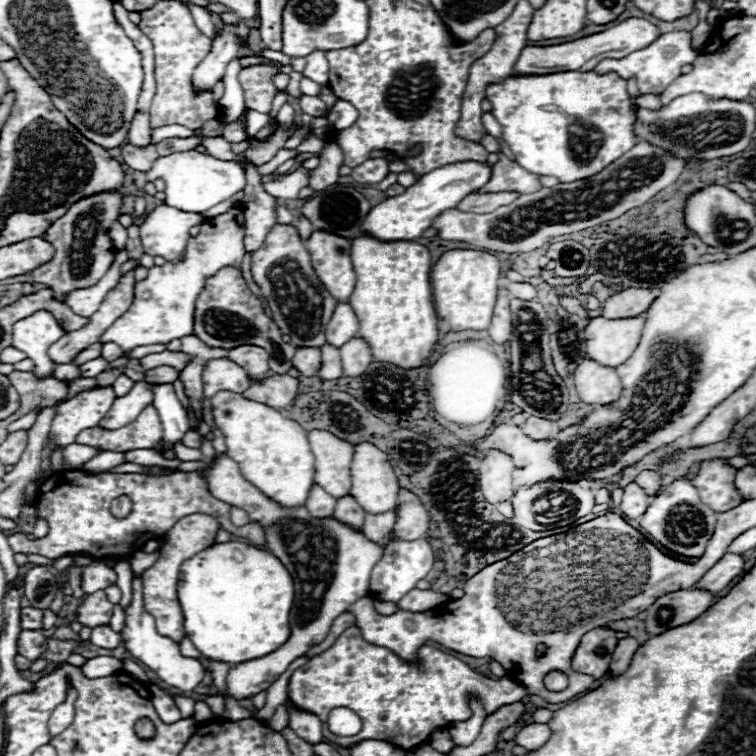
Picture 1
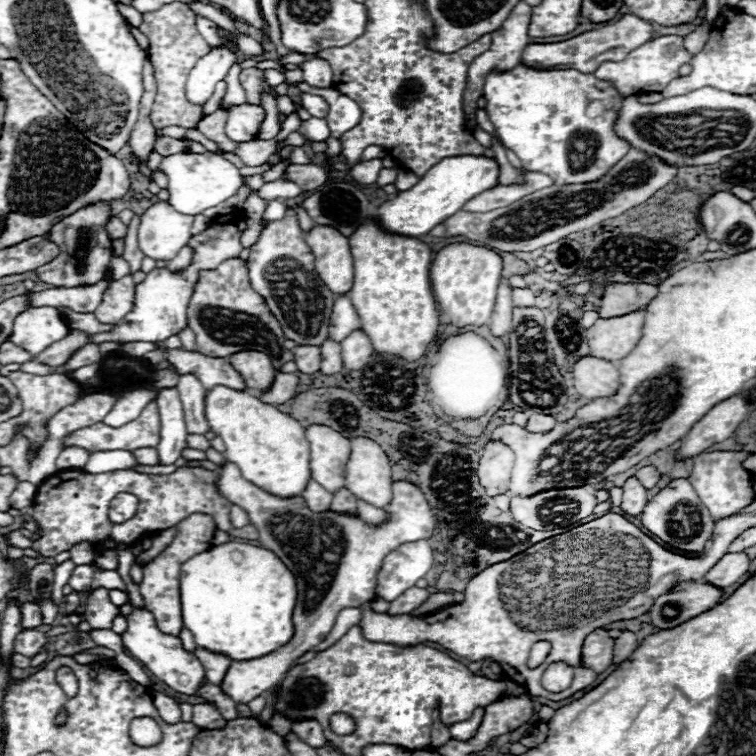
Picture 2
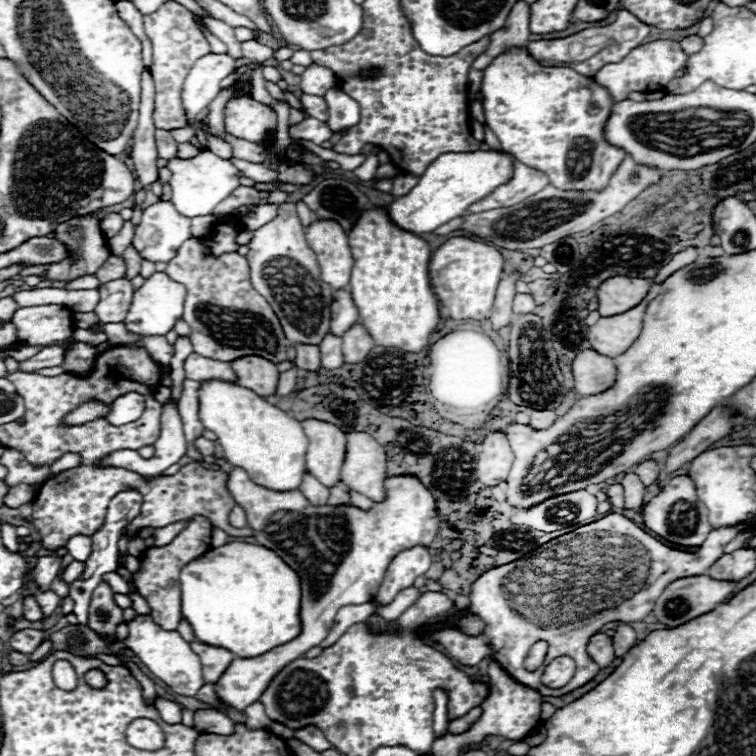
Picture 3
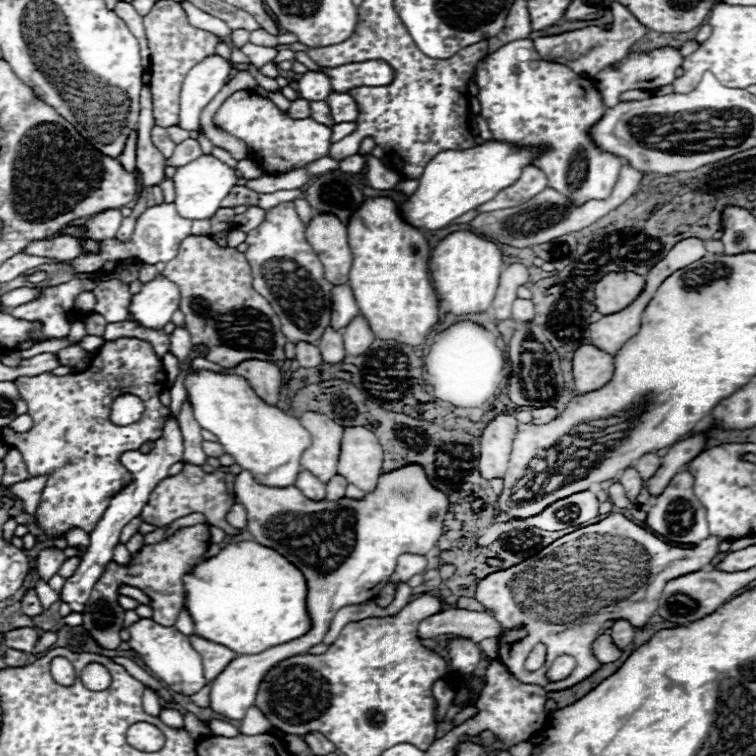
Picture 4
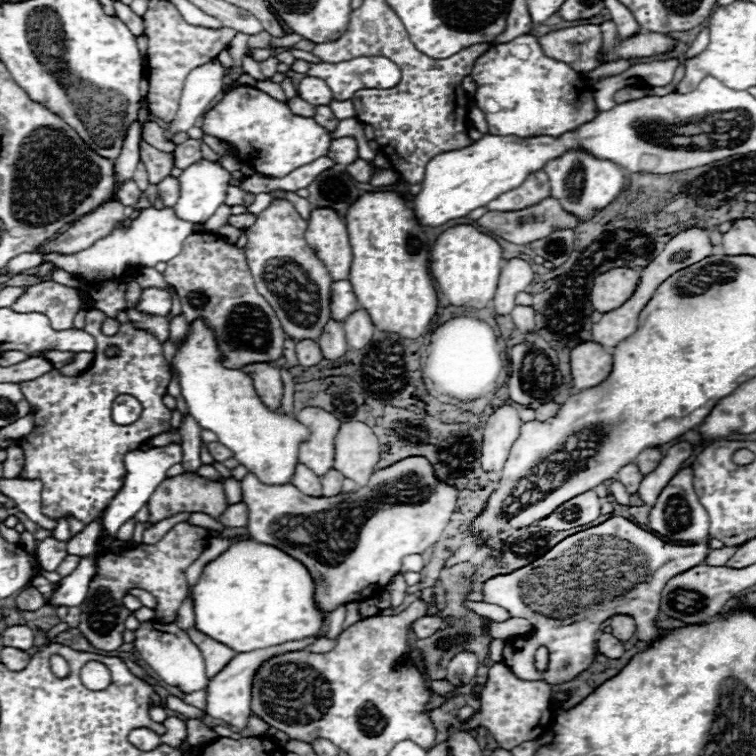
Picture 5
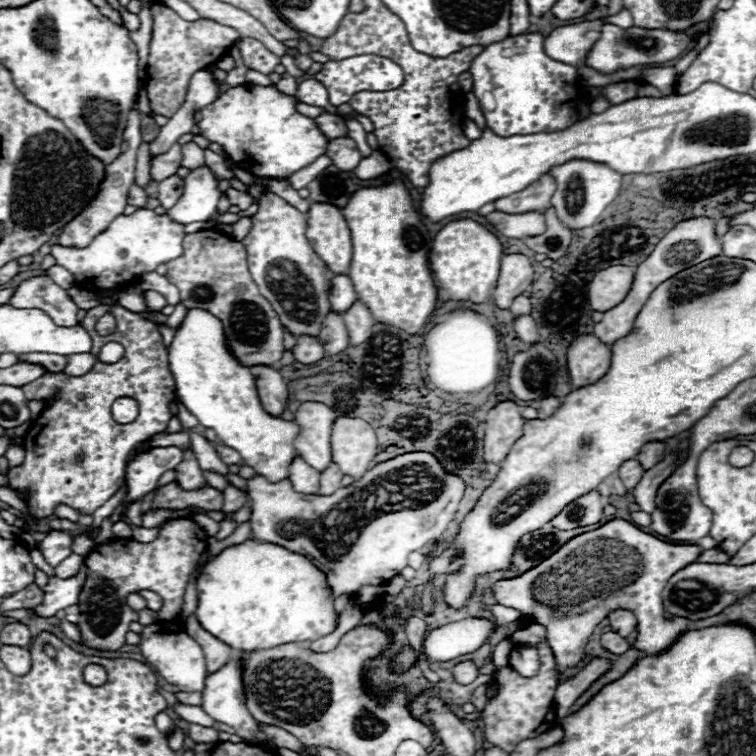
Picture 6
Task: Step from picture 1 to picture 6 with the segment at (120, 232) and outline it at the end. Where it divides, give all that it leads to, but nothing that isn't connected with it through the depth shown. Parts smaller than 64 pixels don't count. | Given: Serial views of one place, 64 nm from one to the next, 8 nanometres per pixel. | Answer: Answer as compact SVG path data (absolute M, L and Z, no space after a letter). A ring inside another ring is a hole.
M132 110L128 114L128 124L124 130L124 142L122 142L122 152L120 156L106 166L106 182L102 182L102 194L98 194L98 198L94 198L94 202L90 202L90 206L78 214L78 218L74 218L74 222L68 222L62 230L62 234L58 236L58 244L60 246L78 246L78 248L86 248L98 234L102 234L110 222L122 214L124 206L126 206L126 190L128 186L134 184L134 170L136 170L136 152L142 144L142 136L140 136L140 112Z

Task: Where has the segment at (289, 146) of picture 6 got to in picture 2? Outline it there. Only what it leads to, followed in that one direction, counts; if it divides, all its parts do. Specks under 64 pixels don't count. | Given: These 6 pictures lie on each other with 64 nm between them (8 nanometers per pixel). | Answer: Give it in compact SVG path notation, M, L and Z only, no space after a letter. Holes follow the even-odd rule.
M242 104L228 112L226 122L226 136L234 142L248 142L254 140L258 134L258 128L264 120L264 108ZM310 118L310 120L302 122L298 132L302 136L306 136L308 140L314 140L314 142L322 142L330 136L330 128L328 128L326 120L322 120L322 118Z

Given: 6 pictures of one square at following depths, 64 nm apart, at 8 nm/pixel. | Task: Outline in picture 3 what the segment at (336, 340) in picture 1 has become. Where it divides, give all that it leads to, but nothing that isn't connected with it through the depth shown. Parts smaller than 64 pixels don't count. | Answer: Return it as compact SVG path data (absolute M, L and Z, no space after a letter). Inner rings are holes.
M334 290L334 318L330 320L330 332L334 336L344 336L354 324L358 324L358 308L348 290Z

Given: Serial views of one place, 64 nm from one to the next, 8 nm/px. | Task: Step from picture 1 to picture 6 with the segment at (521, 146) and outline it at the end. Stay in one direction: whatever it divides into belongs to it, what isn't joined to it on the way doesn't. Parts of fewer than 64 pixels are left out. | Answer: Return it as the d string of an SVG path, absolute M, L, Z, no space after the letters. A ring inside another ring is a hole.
M520 34L490 44L470 64L474 96L478 98L488 128L498 136L558 132L588 118L590 106L584 98L574 98L574 72L574 66L546 56L542 34ZM568 160L560 166L550 168L548 174L556 182L556 192L550 204L556 210L556 216L560 218L560 222L572 230L592 226L596 218L602 214L602 210L618 196L622 186L622 174L618 174L606 164L598 164L590 160Z

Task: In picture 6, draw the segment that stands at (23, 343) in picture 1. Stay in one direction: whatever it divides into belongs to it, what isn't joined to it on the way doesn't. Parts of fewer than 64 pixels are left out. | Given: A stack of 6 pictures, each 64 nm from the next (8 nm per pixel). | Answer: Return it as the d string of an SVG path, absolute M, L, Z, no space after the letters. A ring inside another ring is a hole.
M48 276L24 280L16 288L14 296L10 298L10 304L14 308L44 310L46 314L50 314L50 318L56 326L70 328L70 326L78 324L76 314L80 308L68 296L68 292L64 288L60 288L58 284L54 284L52 278L48 278Z

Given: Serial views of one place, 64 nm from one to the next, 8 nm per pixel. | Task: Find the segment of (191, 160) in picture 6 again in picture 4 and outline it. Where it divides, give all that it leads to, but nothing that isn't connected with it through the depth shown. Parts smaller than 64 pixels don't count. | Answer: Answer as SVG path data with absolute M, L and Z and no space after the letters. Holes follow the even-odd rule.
M192 138L176 144L176 150L174 150L174 156L168 160L168 166L182 166L184 162L188 160L196 160L198 156L202 156L202 150L200 150L200 144Z

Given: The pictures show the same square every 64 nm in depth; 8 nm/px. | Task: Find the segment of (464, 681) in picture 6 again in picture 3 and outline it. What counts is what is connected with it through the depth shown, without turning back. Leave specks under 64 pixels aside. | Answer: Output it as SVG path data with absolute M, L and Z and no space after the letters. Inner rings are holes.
M610 512L596 522L542 544L520 560L490 568L478 580L474 580L468 594L468 610L486 622L486 628L480 636L468 636L452 626L434 630L418 628L416 634L420 640L440 642L448 650L450 658L464 666L474 666L480 660L490 658L498 662L516 682L540 692L542 696L564 696L588 684L598 674L598 666L594 666L586 654L586 644L592 634L596 634L608 622L636 622L648 616L654 596L662 594L662 590L678 578L706 574L706 570L722 556L724 546L748 526L750 522L742 522L738 526L712 530L698 552L690 554L664 546L626 516ZM608 596L632 598L620 600L622 604L616 608L608 608ZM538 640L546 640L550 648L546 664L530 674L524 668L524 660L530 646ZM558 656L570 656L576 664L576 674L568 682L568 688L550 690L542 684L540 676L544 674L544 668Z

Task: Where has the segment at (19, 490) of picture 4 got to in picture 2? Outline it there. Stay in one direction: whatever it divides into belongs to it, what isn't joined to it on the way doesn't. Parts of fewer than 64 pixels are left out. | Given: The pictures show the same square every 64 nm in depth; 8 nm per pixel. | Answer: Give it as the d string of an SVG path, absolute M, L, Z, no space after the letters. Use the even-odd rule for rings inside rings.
M67 447L62 450L56 460L56 468L58 471L82 469L90 454L79 447ZM78 464L78 466L76 466Z

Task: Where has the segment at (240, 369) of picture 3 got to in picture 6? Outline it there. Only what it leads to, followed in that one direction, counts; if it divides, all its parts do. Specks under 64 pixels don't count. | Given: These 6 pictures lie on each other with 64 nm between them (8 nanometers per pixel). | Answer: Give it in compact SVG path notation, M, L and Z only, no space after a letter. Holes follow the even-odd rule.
M250 366L250 372L254 374L256 390L264 410L272 416L280 416L288 400L288 386L282 374L270 366Z

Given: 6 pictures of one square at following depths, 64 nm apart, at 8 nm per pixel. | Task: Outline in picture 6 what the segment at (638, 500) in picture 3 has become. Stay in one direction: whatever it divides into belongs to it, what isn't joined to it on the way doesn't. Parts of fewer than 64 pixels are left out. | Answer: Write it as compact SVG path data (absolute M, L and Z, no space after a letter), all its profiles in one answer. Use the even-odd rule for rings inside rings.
M630 460L630 462L624 462L620 468L618 468L618 478L624 482L626 490L634 490L634 486L640 482L644 470L640 466L638 460Z

